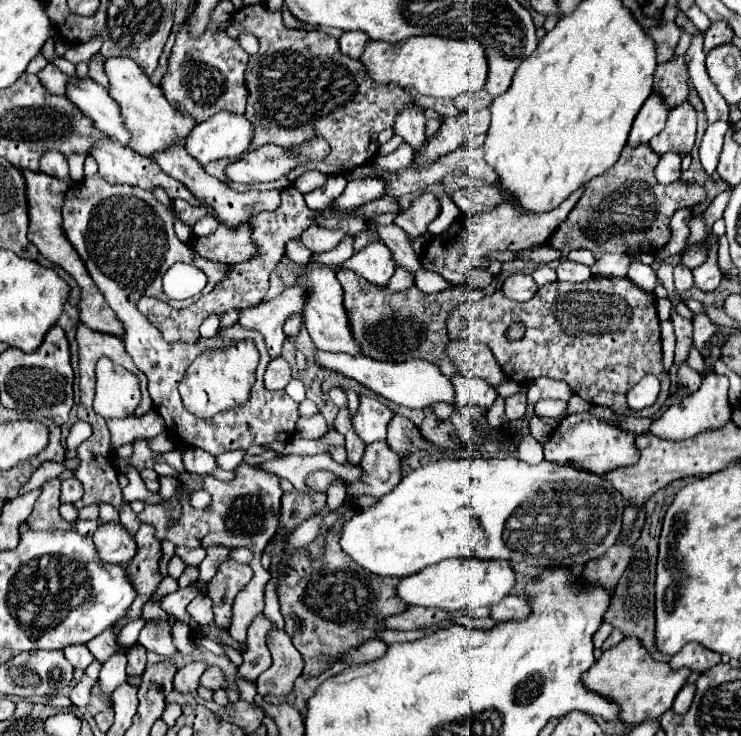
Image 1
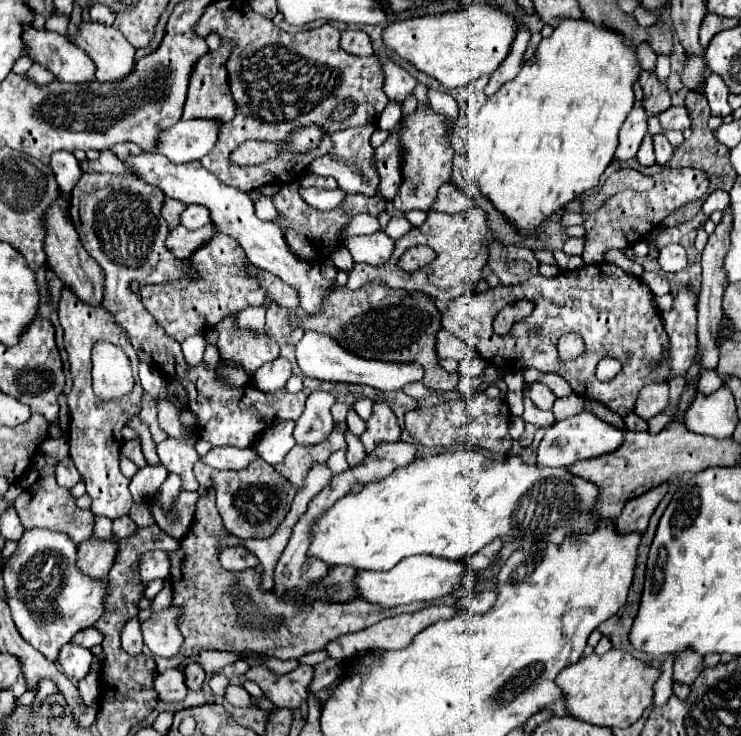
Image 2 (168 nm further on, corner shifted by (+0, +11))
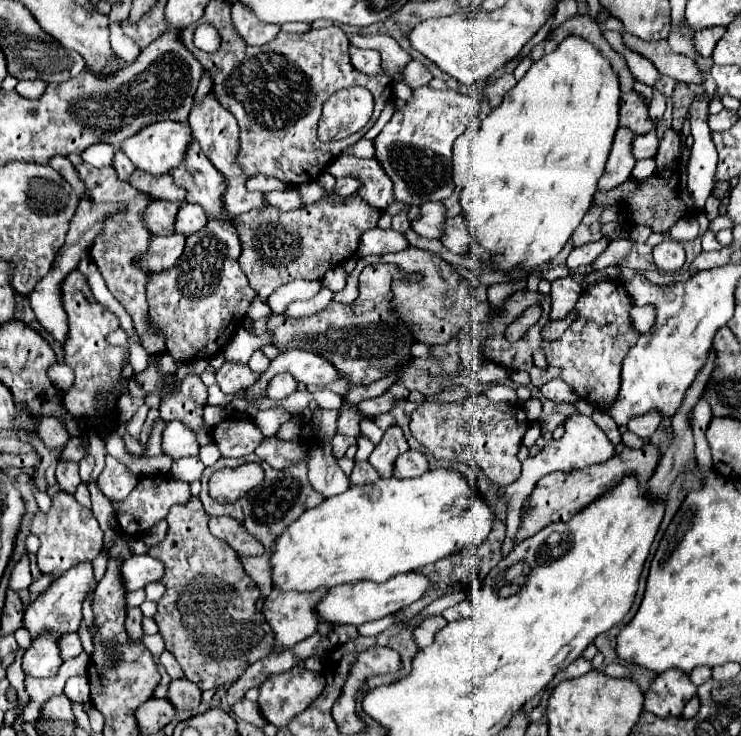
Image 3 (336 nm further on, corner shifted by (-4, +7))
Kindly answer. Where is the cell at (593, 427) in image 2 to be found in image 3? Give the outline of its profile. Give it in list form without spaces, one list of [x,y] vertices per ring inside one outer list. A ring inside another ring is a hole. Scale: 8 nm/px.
[[[571,415],[563,423],[563,427],[565,427],[565,435],[559,441],[555,441],[555,439],[549,441],[535,457],[524,460],[520,477],[515,483],[504,486],[500,490],[500,495],[506,500],[509,507],[509,511],[507,511],[507,537],[505,537],[505,543],[503,543],[503,555],[507,555],[515,545],[511,535],[517,531],[523,501],[531,494],[541,477],[545,477],[547,473],[553,473],[553,471],[565,471],[567,473],[567,469],[583,469],[587,465],[607,461],[607,459],[611,459],[615,455],[615,447],[611,445],[607,435],[595,425],[595,421],[591,417],[587,417],[587,415]]]

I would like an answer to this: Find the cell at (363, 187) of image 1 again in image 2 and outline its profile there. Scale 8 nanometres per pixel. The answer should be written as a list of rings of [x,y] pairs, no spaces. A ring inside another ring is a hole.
[[[341,187],[337,189],[301,189],[301,197],[313,205],[315,209],[321,209],[321,211],[331,211],[335,209],[343,197],[345,197],[345,191]]]

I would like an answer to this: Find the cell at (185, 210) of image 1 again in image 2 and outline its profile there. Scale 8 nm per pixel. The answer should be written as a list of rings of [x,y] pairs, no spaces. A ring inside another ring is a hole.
[[[171,197],[165,199],[165,203],[163,203],[163,217],[165,217],[165,221],[169,223],[171,229],[175,229],[181,223],[181,213],[185,209],[187,209],[187,205],[183,205],[181,201],[175,201]]]

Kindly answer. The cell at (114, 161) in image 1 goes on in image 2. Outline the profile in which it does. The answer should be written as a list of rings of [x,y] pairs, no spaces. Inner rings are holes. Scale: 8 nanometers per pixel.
[[[139,153],[135,157],[127,157],[127,161],[123,161],[123,165],[127,165],[135,175],[139,175],[149,185],[159,187],[167,197],[173,197],[187,205],[197,203],[197,205],[207,207],[211,211],[211,221],[217,227],[217,231],[235,237],[241,243],[241,247],[245,249],[247,259],[253,265],[279,275],[287,285],[291,285],[299,293],[299,303],[301,303],[301,309],[305,311],[305,315],[315,315],[315,313],[323,311],[323,297],[329,293],[329,289],[335,285],[335,281],[325,279],[321,275],[321,265],[307,265],[305,261],[299,261],[299,257],[295,257],[291,253],[291,249],[287,249],[287,239],[283,237],[281,227],[277,227],[277,223],[261,221],[255,215],[253,203],[247,193],[243,193],[239,189],[231,189],[229,185],[223,185],[223,181],[219,181],[213,173],[203,169],[203,165],[199,161],[175,165],[167,157],[153,155],[153,153]]]

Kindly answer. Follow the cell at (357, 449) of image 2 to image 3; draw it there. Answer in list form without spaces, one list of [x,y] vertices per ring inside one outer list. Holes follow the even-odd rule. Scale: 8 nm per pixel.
[[[355,463],[351,473],[351,485],[363,485],[379,481],[379,473],[369,463]]]

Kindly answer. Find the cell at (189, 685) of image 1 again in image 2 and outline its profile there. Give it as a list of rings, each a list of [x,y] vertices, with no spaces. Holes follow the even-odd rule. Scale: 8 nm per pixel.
[[[183,665],[159,673],[155,679],[155,689],[159,693],[159,701],[183,701],[189,691],[183,683]]]

